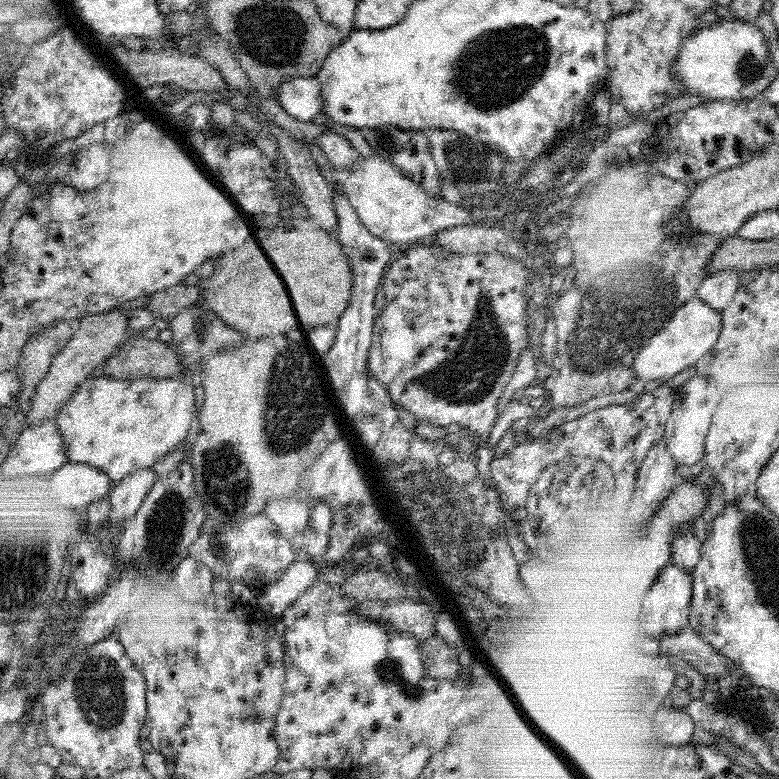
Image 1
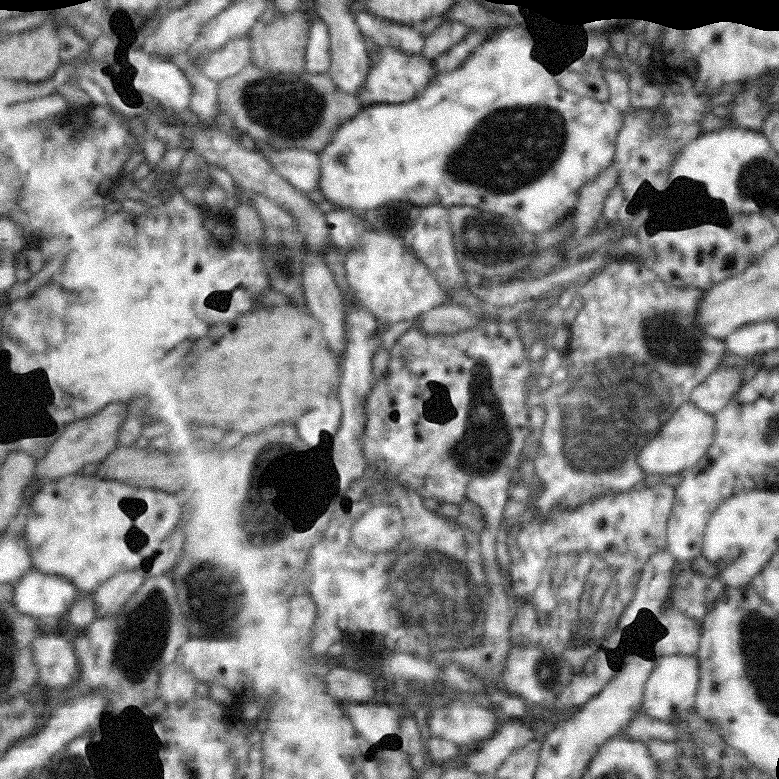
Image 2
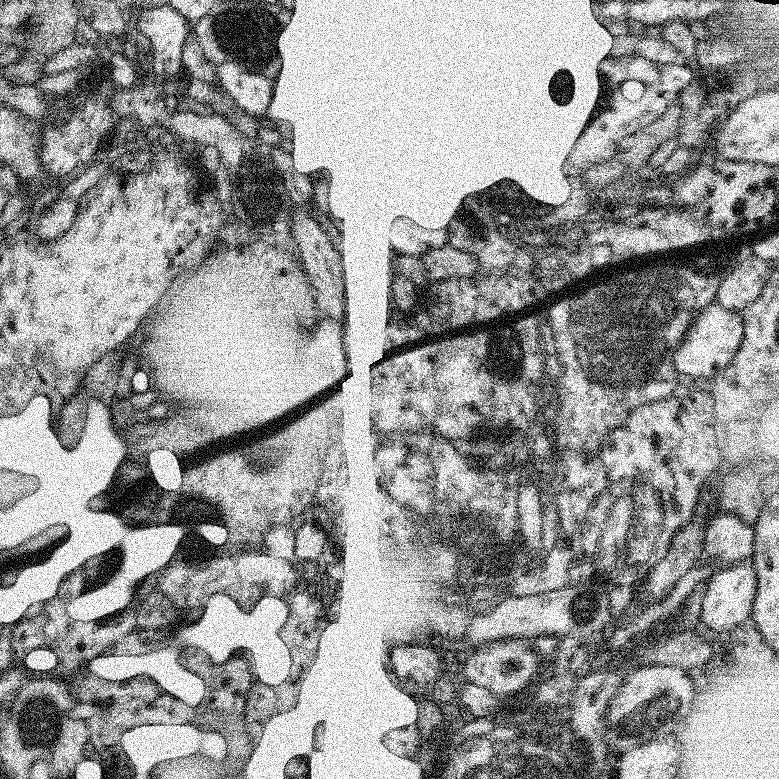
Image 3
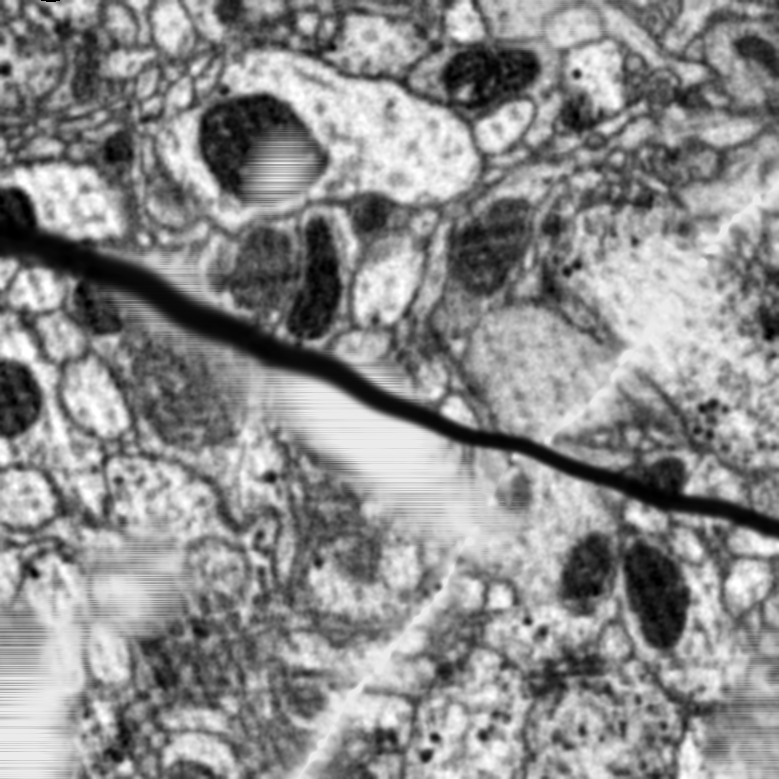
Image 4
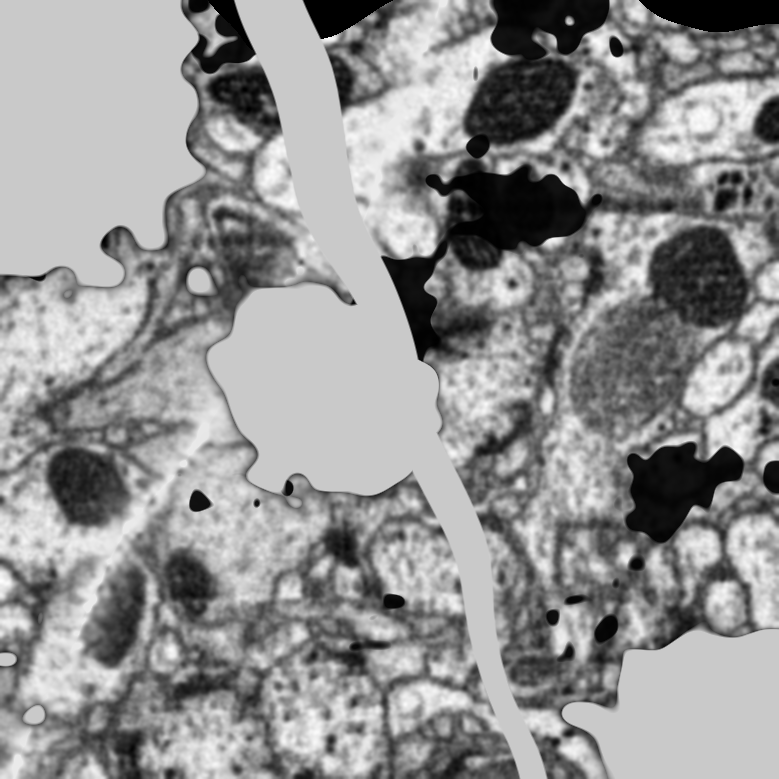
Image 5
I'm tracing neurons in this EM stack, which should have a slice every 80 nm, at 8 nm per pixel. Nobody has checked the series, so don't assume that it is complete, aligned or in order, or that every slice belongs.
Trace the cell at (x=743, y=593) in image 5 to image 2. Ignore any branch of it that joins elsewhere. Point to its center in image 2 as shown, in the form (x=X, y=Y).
(x=671, y=690)

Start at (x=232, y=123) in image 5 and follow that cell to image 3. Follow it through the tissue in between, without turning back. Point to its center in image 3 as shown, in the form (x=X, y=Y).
(x=253, y=93)

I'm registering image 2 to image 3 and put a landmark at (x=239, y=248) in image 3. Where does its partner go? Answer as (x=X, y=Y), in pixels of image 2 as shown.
(x=258, y=310)

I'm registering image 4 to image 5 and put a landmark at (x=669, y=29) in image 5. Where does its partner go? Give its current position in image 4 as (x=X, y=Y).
(x=120, y=101)

